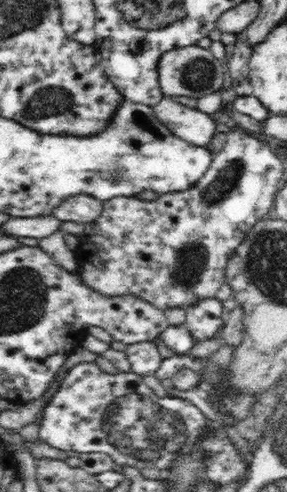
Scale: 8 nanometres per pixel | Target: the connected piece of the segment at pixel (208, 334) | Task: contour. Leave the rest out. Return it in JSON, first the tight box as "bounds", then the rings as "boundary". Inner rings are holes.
{"bounds":[185,297,222,343],"boundary":[[[206,297],[185,308],[185,325],[196,338],[196,343],[218,336],[222,321],[222,301]]]}

